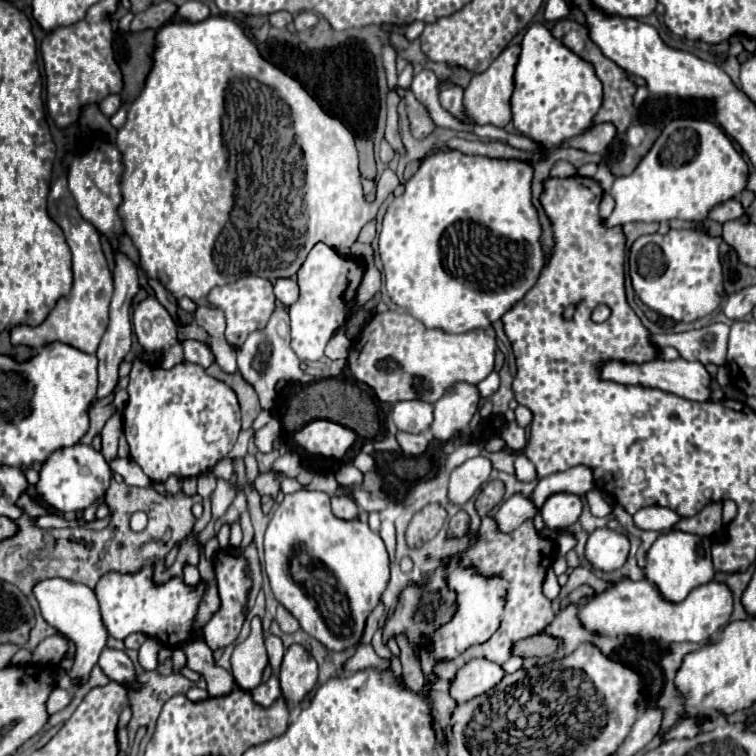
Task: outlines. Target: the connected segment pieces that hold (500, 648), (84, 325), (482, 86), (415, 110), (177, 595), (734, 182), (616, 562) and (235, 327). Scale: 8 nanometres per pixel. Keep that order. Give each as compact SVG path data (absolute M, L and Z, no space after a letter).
M486 516L482 520L476 542L472 546L468 546L464 552L460 552L460 556L466 566L476 566L482 576L486 576L486 578L500 576L506 580L508 590L506 590L506 602L504 602L504 618L500 622L500 628L484 644L474 644L452 660L436 662L434 672L438 678L452 680L456 668L464 666L472 658L486 658L490 662L504 664L510 658L510 650L516 640L540 634L546 628L546 624L550 624L554 620L552 604L542 594L542 582L544 582L548 566L554 560L554 554L556 554L556 546L552 548L552 542L548 538L542 538L536 532L532 520L526 520L520 528L516 528L510 534L496 532L496 524L492 524L490 516Z
M60 176L50 188L48 214L62 228L66 242L70 246L72 266L74 266L74 286L66 298L60 298L56 302L56 308L48 314L48 318L40 326L36 328L16 326L10 330L10 340L12 340L12 346L28 346L32 350L40 350L42 346L50 342L64 342L86 354L94 354L108 326L108 306L110 306L110 298L114 292L112 272L108 268L108 260L100 246L98 230L80 216L64 176Z
M508 46L484 72L474 74L470 84L464 90L464 112L468 118L472 118L476 124L494 124L504 128L512 116L510 116L510 96L512 96L512 72L516 68L520 48L518 46Z
M410 88L406 90L404 102L406 102L406 114L408 114L408 120L410 120L410 132L412 132L412 136L414 138L426 138L428 134L432 134L436 124L432 122L426 106L414 98Z
M142 568L138 574L106 574L96 586L102 622L110 636L124 640L132 632L142 632L158 638L168 648L182 648L184 642L194 638L194 616L206 586L186 586L180 578L172 578L164 586L152 584L152 568Z
M672 120L638 168L630 176L616 178L608 194L614 198L614 210L606 226L628 222L704 222L708 212L738 196L748 184L748 164L736 152L726 132L706 120Z
M598 528L588 536L586 542L586 560L592 568L602 572L612 572L622 568L628 558L630 542L624 534L610 528Z
M244 276L236 282L212 288L212 292L208 294L208 302L216 308L220 308L226 316L226 340L232 348L240 348L244 344L244 340L248 338L250 332L254 330L262 330L268 324L270 314L276 308L276 296L272 290L272 282L260 276Z

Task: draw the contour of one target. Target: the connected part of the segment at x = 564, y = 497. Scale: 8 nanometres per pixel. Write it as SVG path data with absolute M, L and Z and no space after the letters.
M552 494L540 508L542 520L550 530L562 530L580 518L582 502L576 494Z

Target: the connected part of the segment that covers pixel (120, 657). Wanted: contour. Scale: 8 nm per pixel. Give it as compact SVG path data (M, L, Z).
M104 648L98 660L100 668L104 670L106 676L110 676L110 680L114 682L128 682L130 686L134 686L134 666L132 660L122 652L122 650L114 650L114 648Z

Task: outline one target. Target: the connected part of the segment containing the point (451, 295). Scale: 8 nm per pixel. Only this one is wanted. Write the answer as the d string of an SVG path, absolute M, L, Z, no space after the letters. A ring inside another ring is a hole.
M442 150L442 152L432 152L430 156L426 156L418 172L406 182L404 194L390 202L384 222L382 222L380 236L378 236L378 251L390 300L396 306L404 308L410 316L420 320L426 328L438 328L448 334L462 334L462 332L476 330L476 328L488 328L492 326L492 322L500 320L536 284L544 268L544 252L540 246L542 226L538 220L538 210L532 204L532 178L534 178L534 168L530 162L524 162L524 160L498 160L498 158L486 158L486 156L468 156L458 150Z

